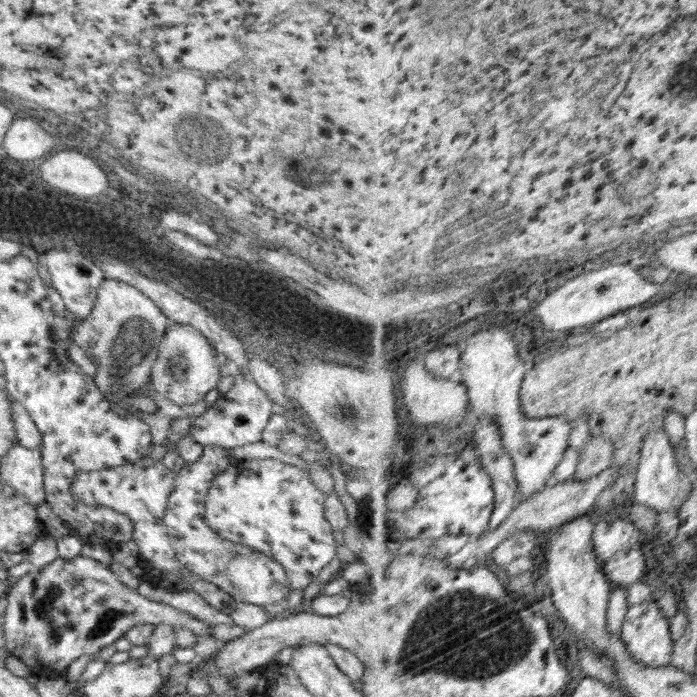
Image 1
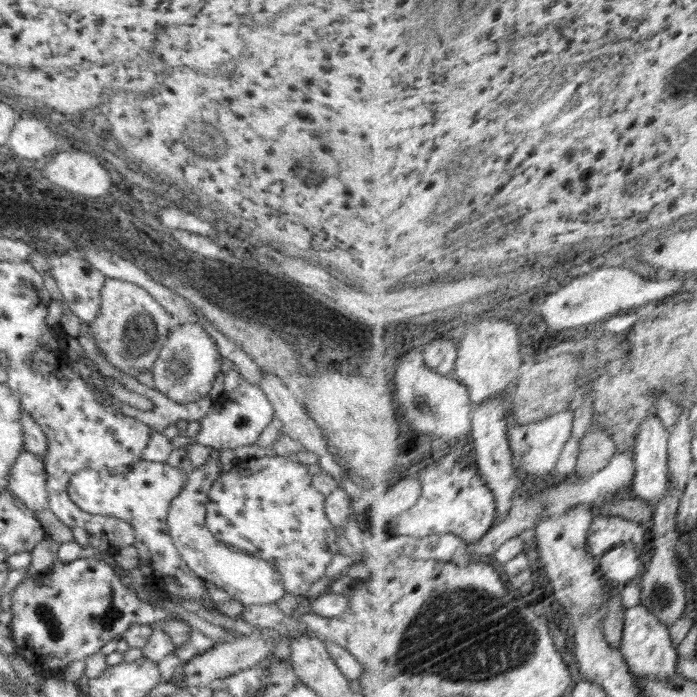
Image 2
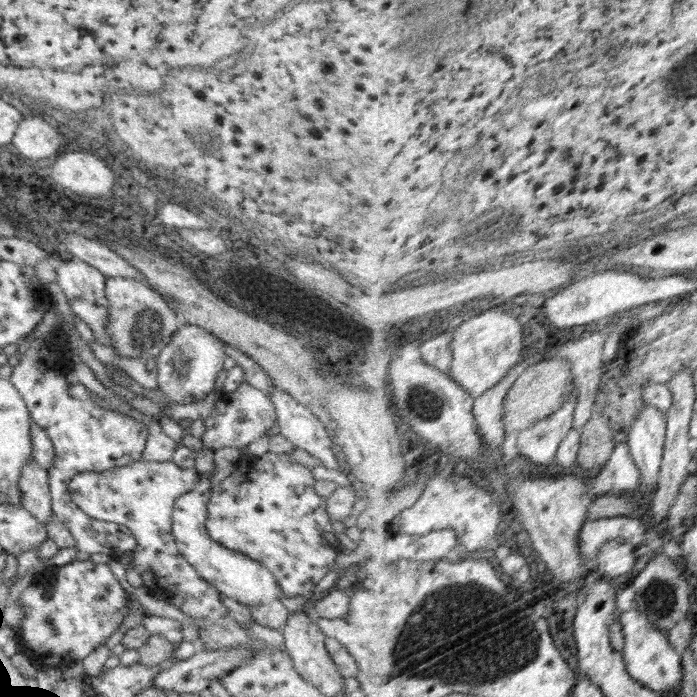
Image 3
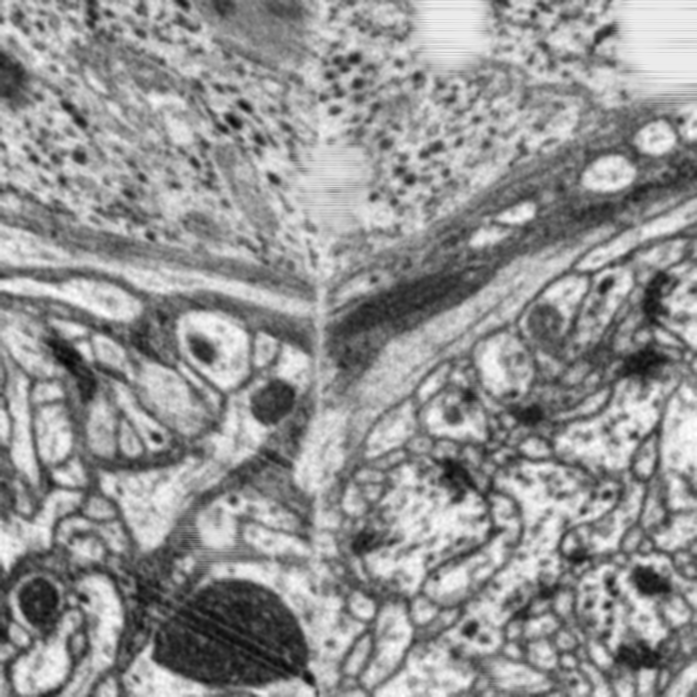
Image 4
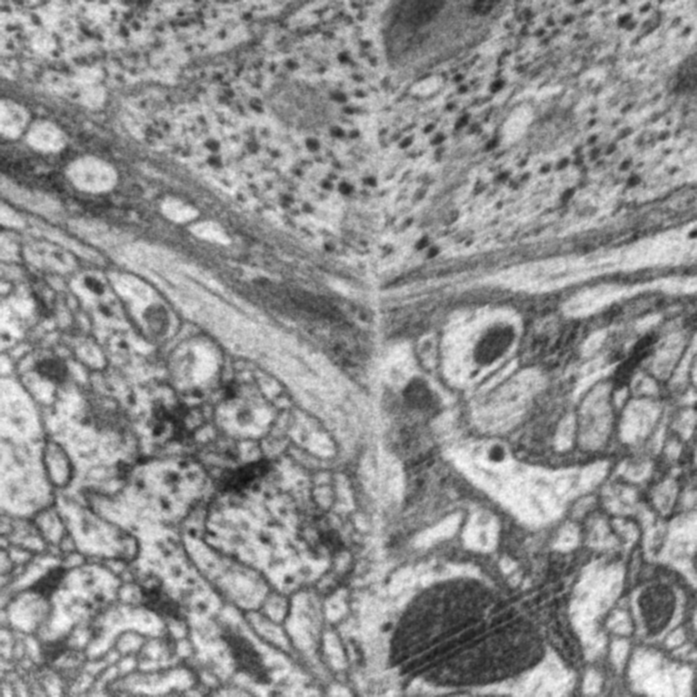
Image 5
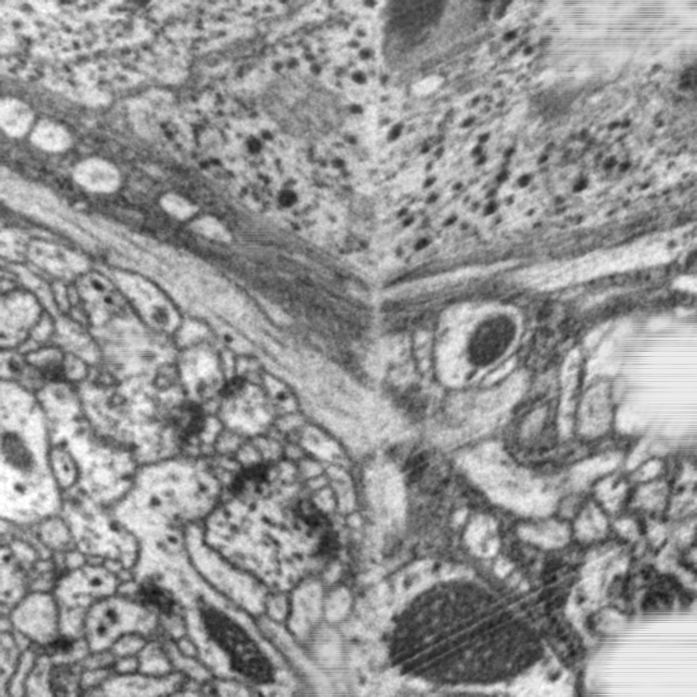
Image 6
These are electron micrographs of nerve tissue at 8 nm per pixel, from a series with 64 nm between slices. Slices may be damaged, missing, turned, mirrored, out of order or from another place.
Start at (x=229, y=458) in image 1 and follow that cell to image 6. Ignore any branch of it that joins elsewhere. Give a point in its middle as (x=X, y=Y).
(x=243, y=590)

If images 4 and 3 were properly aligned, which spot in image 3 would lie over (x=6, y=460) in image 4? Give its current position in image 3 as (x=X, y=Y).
(x=690, y=460)

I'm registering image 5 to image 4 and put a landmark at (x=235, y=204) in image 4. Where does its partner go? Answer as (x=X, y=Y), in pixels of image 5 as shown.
(x=461, y=204)

